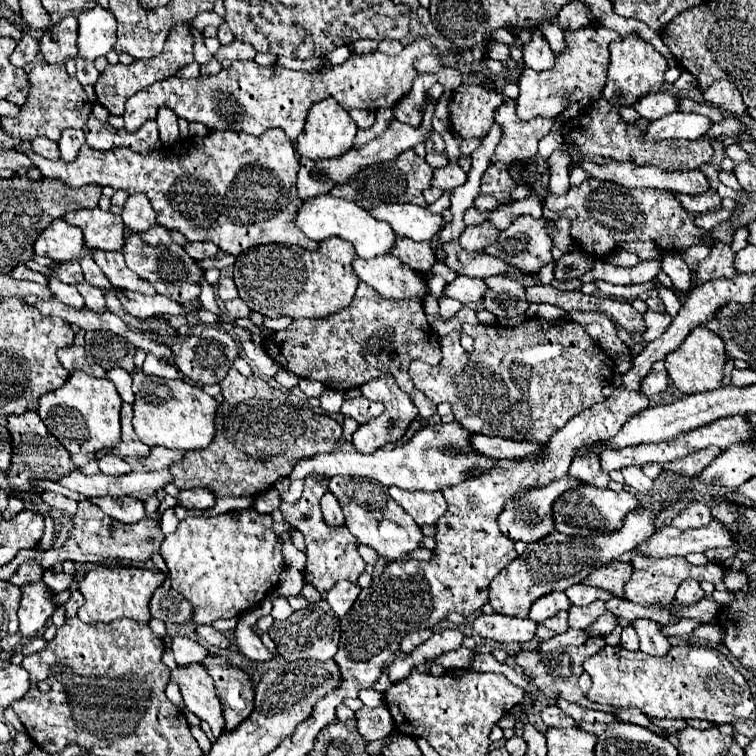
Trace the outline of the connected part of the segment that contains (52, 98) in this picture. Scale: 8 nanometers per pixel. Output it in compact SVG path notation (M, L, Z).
M38 63L28 71L28 81L30 81L28 99L20 107L20 113L16 117L2 117L2 129L8 135L16 139L34 139L42 135L52 141L58 141L64 129L82 129L86 125L92 105L84 101L86 97L84 87L76 77L70 77L66 73L66 67Z

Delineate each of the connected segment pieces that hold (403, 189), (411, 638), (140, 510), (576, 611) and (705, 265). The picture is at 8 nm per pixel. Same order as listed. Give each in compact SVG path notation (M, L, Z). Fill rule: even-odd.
M404 151L398 159L372 165L344 187L336 185L330 193L344 199L352 199L360 207L376 207L382 203L414 203L426 207L422 191L430 187L430 179L432 179L432 167L424 161L424 157L418 157L414 151Z
M424 629L424 631L420 631L420 633L410 633L410 635L406 635L406 637L402 639L400 651L402 651L402 653L410 653L414 647L418 647L420 643L424 643L424 641L430 639L430 637L432 637L432 631L430 631L430 629Z
M130 495L124 497L95 497L89 498L94 505L98 505L108 517L118 519L122 523L138 523L146 517L144 503L140 499L132 499Z
M594 601L594 603L586 605L586 607L572 605L568 609L568 625L572 629L586 629L586 627L590 627L604 613L606 613L604 601Z
M720 241L720 243L716 243L716 247L712 247L712 253L704 261L698 263L696 277L692 275L692 281L702 285L716 277L734 277L738 273L734 269L732 261L734 261L734 253L732 253L730 245Z

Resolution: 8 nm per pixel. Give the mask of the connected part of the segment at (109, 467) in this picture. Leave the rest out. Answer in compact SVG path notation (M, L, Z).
M106 453L98 459L98 465L100 465L100 471L104 475L124 475L124 473L130 473L130 465L118 457L118 455L112 455L112 453Z

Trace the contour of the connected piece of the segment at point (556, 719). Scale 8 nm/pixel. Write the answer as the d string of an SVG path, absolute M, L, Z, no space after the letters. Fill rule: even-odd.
M550 705L542 711L542 721L548 725L548 727L572 727L576 725L572 717L568 717L558 705Z

